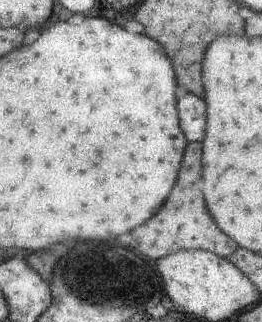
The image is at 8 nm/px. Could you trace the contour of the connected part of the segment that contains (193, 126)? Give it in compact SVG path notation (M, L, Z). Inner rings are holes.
M184 91L177 92L176 108L180 128L188 142L202 142L204 138L204 98Z

